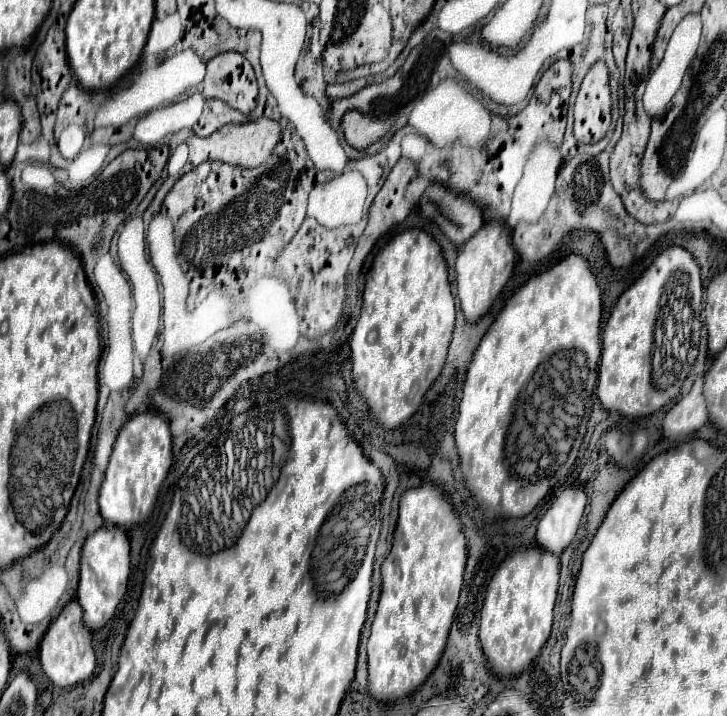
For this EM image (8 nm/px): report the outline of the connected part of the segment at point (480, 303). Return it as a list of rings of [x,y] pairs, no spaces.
[[[489,220],[475,232],[459,250],[457,256],[457,296],[461,300],[461,310],[469,322],[477,322],[495,302],[503,286],[515,268],[515,250],[511,246],[511,232],[499,220]]]

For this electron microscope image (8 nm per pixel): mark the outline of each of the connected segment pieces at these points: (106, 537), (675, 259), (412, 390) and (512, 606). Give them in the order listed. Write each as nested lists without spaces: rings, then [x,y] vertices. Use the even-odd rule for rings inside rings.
[[[101,526],[89,534],[81,550],[81,578],[77,588],[77,602],[83,608],[83,622],[91,630],[103,628],[115,614],[121,598],[127,592],[129,580],[129,538],[119,526]]]
[[[671,246],[671,248],[663,250],[655,258],[655,262],[643,272],[643,276],[619,296],[615,308],[611,310],[607,326],[603,330],[603,354],[601,354],[601,366],[599,366],[597,396],[599,396],[601,404],[607,410],[615,410],[623,416],[649,416],[649,414],[655,414],[657,410],[661,410],[681,390],[685,374],[691,368],[691,362],[685,364],[683,372],[681,372],[681,378],[671,388],[657,390],[651,384],[653,328],[655,328],[657,312],[659,312],[659,298],[661,298],[663,286],[667,284],[667,280],[673,272],[683,272],[691,278],[693,312],[695,312],[695,316],[699,316],[699,306],[701,306],[701,272],[699,272],[699,264],[685,248]]]
[[[409,228],[387,242],[373,260],[367,272],[363,290],[363,308],[357,326],[351,334],[353,380],[365,398],[369,410],[387,428],[397,428],[407,422],[423,402],[427,388],[439,376],[455,326],[455,302],[449,288],[447,266],[441,246],[423,230]]]
[[[537,546],[511,552],[491,578],[481,608],[479,640],[489,668],[499,676],[517,676],[541,652],[553,624],[559,558]]]

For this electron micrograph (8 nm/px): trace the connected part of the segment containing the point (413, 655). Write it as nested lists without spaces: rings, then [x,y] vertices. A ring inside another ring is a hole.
[[[439,486],[409,488],[399,502],[393,548],[381,564],[381,598],[367,642],[369,692],[373,698],[405,698],[431,674],[443,654],[455,616],[465,562],[467,540],[461,520]]]

